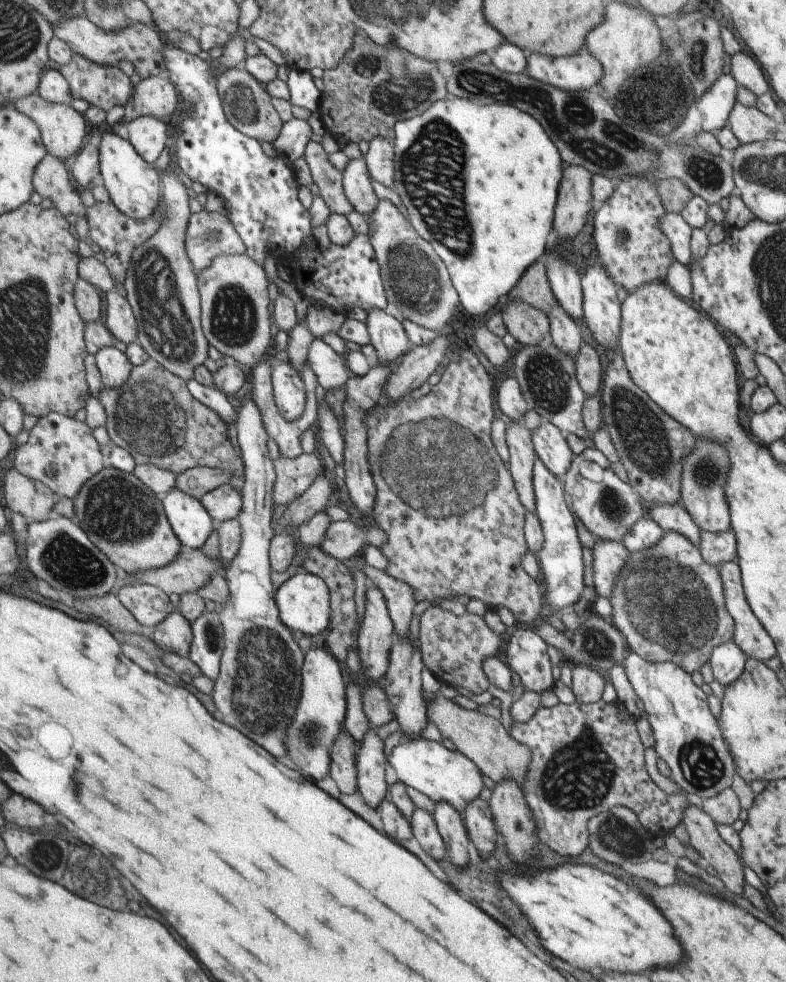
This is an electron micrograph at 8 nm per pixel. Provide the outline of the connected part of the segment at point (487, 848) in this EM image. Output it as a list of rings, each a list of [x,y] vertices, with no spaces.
[[[477,797],[472,800],[461,813],[468,839],[480,858],[489,858],[495,848],[494,822],[489,805]]]

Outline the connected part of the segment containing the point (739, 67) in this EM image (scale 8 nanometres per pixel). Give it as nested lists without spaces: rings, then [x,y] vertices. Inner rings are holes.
[[[742,50],[730,56],[729,70],[736,84],[751,91],[756,97],[768,92],[769,86],[763,76],[763,70]]]

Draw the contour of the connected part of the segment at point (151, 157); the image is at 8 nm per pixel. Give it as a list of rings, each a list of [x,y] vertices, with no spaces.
[[[137,117],[127,124],[129,140],[147,162],[157,162],[161,152],[167,148],[169,132],[167,124],[157,117]]]

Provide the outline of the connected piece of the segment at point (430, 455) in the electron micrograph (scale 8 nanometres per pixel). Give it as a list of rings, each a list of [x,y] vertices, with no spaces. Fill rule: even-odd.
[[[461,349],[458,354],[457,362],[445,362],[446,366],[439,381],[430,386],[429,392],[423,398],[413,401],[410,394],[407,394],[397,403],[391,403],[386,400],[386,396],[382,396],[378,405],[373,407],[364,418],[370,475],[376,488],[376,495],[368,516],[373,526],[381,529],[386,536],[386,541],[378,546],[381,554],[387,558],[387,566],[383,572],[391,576],[392,579],[407,584],[415,602],[428,600],[434,604],[446,599],[447,596],[455,597],[465,594],[469,598],[475,598],[482,602],[487,609],[507,608],[513,615],[515,623],[521,627],[532,627],[539,621],[545,621],[549,617],[549,612],[546,610],[547,604],[544,602],[543,589],[539,588],[537,582],[531,579],[521,567],[521,558],[529,549],[525,544],[523,532],[526,510],[519,502],[507,464],[500,459],[490,439],[492,420],[497,414],[493,398],[491,398],[492,381],[471,350]]]

